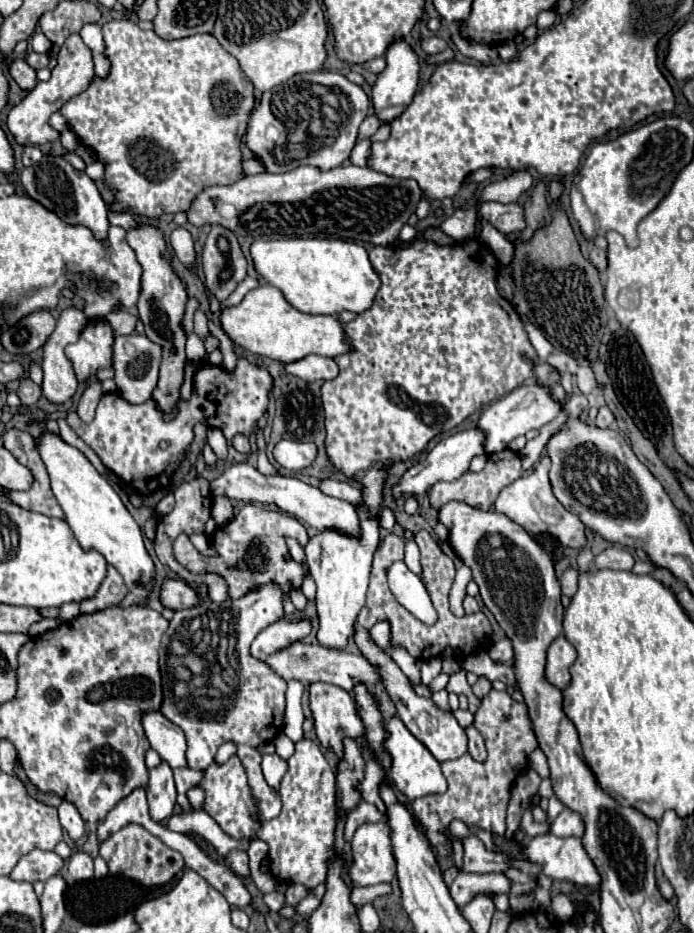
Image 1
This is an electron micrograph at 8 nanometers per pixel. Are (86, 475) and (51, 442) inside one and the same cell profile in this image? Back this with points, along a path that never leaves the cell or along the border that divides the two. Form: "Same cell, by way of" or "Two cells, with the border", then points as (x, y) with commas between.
Same cell, by way of (75, 468)

